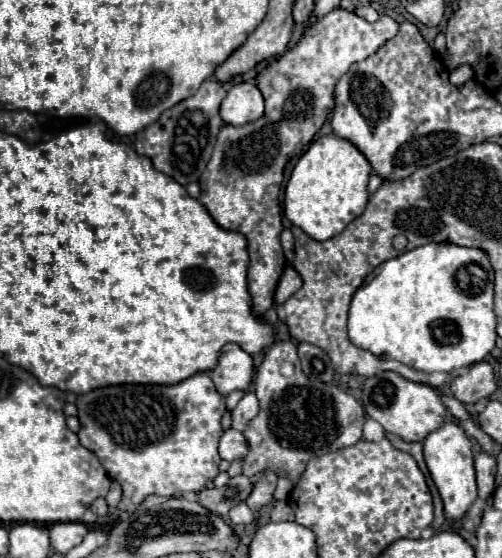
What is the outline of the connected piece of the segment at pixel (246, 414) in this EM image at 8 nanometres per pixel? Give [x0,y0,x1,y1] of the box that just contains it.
[232,391,258,431]

